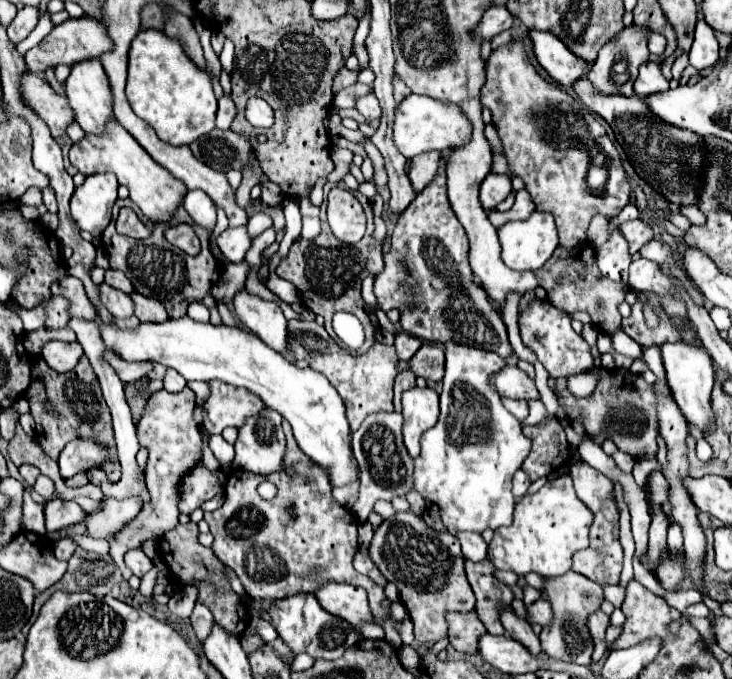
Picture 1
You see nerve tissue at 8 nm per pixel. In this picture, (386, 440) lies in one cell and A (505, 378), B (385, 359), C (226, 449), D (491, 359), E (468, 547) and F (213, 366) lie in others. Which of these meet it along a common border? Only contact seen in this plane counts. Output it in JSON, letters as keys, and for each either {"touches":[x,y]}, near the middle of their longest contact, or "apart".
{"A":"apart","B":{"touches":[368,415]},"C":"apart","D":{"touches":[413,473]},"E":"apart","F":{"touches":[353,456]}}

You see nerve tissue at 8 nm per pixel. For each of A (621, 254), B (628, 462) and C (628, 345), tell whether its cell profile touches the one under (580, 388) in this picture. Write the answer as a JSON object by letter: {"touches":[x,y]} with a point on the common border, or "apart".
{"A":"apart","B":"apart","C":"apart"}

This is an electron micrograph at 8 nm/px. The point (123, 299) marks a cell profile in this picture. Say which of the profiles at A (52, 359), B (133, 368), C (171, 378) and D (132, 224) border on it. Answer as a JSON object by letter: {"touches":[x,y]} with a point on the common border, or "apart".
{"A":"apart","B":"apart","C":"apart","D":"apart"}

